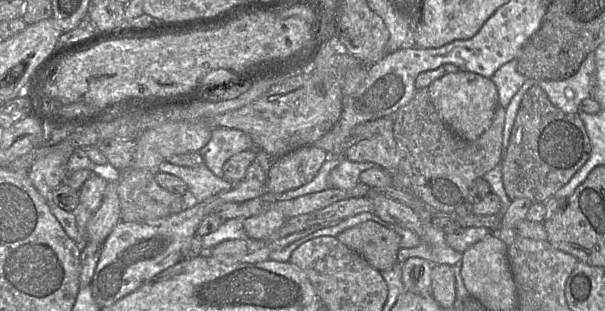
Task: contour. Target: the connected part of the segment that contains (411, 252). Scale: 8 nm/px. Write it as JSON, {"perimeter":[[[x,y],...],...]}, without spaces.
{"perimeter":[[[423,221],[424,235],[420,244],[414,248],[400,248],[398,262],[403,264],[408,258],[423,258],[433,265],[454,266],[461,262],[462,253],[452,249],[446,242],[446,234],[430,221]]]}

